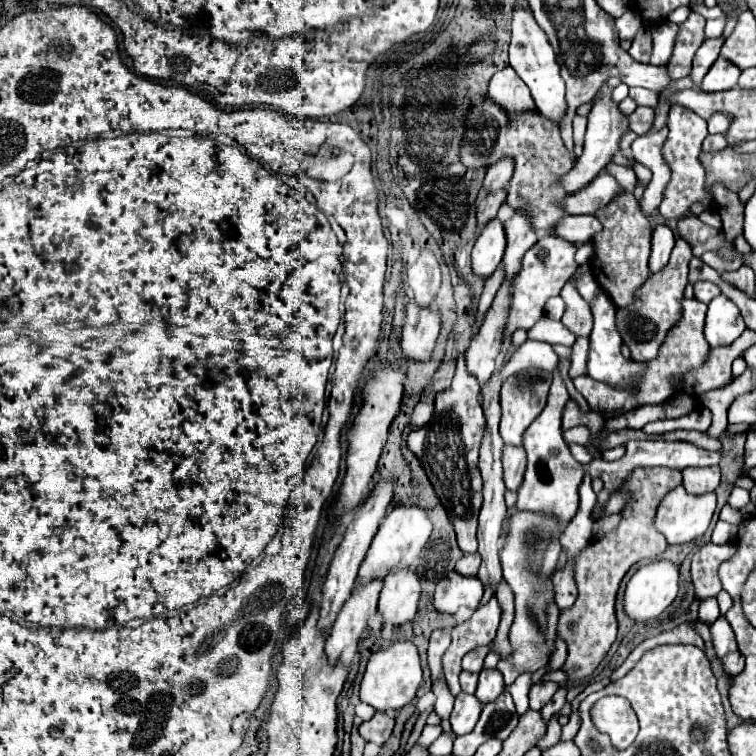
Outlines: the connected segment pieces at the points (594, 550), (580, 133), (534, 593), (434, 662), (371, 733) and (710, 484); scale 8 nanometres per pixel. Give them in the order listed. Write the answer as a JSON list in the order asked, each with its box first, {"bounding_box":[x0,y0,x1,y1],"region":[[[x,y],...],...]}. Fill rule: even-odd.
[{"bounding_box":[557,467,681,681],"region":[[[637,467],[635,473],[617,491],[627,491],[629,499],[621,509],[621,521],[617,529],[607,533],[601,539],[591,539],[591,543],[577,553],[573,559],[575,583],[577,583],[577,601],[571,609],[559,613],[557,633],[567,643],[567,659],[561,671],[569,681],[589,677],[597,665],[603,661],[617,637],[617,619],[615,619],[615,595],[623,575],[631,565],[653,559],[667,549],[667,541],[653,529],[653,513],[661,497],[681,485],[681,471],[669,467]]]},{"bounding_box":[573,115,587,145],"region":[[[575,115],[575,119],[573,119],[573,141],[575,141],[575,145],[583,145],[585,127],[587,127],[587,119]]]},{"bounding_box":[497,513,557,687],"region":[[[515,513],[511,521],[509,537],[501,549],[501,565],[503,565],[503,579],[511,585],[515,593],[515,621],[511,625],[509,641],[513,647],[513,655],[509,659],[499,661],[497,669],[505,677],[505,687],[509,687],[521,673],[537,671],[547,663],[547,645],[545,645],[545,627],[547,615],[545,605],[555,599],[553,587],[547,583],[545,577],[539,575],[539,565],[543,559],[545,545],[557,535],[557,521],[551,517],[539,517],[535,513]]]},{"bounding_box":[429,629,451,677],"region":[[[443,629],[433,631],[431,641],[429,641],[429,667],[431,667],[431,677],[443,677],[443,669],[441,669],[441,655],[445,653],[445,649],[449,647],[451,637],[447,633],[443,633]]]},{"bounding_box":[359,713,395,745],"region":[[[375,713],[371,721],[361,723],[359,733],[361,733],[361,737],[363,737],[365,741],[383,745],[383,743],[391,737],[393,725],[395,725],[395,717],[393,717],[391,713]]]},{"bounding_box":[683,467,719,495],"region":[[[689,467],[683,471],[683,487],[691,495],[715,491],[719,485],[719,467]]]}]

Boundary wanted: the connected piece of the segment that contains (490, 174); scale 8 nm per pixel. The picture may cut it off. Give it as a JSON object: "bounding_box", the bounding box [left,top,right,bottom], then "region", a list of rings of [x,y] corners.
{"bounding_box":[483,157,513,191],"region":[[[503,157],[497,165],[491,165],[491,167],[487,169],[487,175],[485,175],[483,187],[485,187],[487,191],[505,189],[507,183],[509,183],[511,173],[513,173],[513,163],[509,161],[509,157]]]}

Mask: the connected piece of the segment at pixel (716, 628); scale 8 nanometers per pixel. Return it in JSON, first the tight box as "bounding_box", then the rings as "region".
{"bounding_box":[711,617,737,657],"region":[[[719,617],[711,625],[711,635],[713,635],[713,647],[719,657],[723,657],[727,651],[737,651],[737,643],[733,641],[733,631],[725,617]]]}

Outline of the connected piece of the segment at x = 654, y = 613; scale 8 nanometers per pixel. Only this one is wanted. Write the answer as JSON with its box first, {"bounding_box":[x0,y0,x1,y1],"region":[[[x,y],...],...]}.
{"bounding_box":[623,559,679,621],"region":[[[659,559],[643,565],[627,583],[623,595],[625,615],[633,621],[659,617],[677,597],[679,567]]]}

